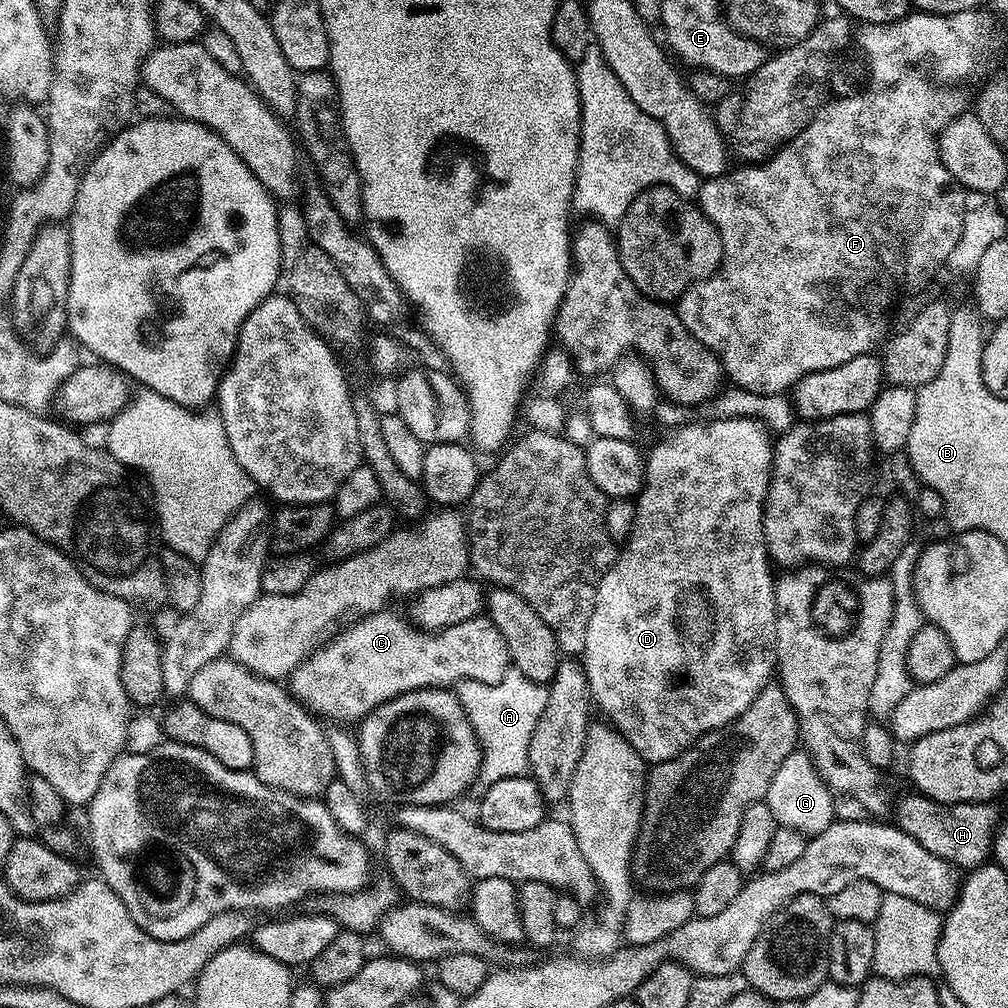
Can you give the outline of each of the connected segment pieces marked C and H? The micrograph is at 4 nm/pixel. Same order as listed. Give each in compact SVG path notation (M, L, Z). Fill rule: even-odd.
M392 610L369 612L367 616L353 619L349 628L341 627L333 640L325 639L292 671L290 691L309 712L320 718L329 716L336 720L332 722L344 726L352 726L369 716L378 706L406 692L419 688L448 688L461 680L497 684L510 671L506 642L502 634L498 634L498 626L494 626L487 615L475 616L440 632L425 632L405 617L404 621L398 613L388 611Z
M911 794L895 801L894 823L910 838L917 840L930 854L942 858L957 870L971 870L989 863L992 856L992 837L998 827L996 804L939 804L929 796Z

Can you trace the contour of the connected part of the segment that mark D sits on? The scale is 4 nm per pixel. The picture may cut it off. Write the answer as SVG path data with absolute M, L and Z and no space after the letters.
M754 417L708 418L697 424L684 422L665 440L647 449L644 462L644 487L635 497L636 517L627 540L619 549L616 561L610 566L597 586L597 596L590 624L586 631L586 644L582 665L588 679L591 703L605 712L607 723L624 736L626 742L649 765L661 764L684 752L695 740L707 732L718 730L746 710L754 698L773 679L776 668L776 586L774 568L768 559L764 541L764 500L772 481L772 450L774 436L769 426Z

